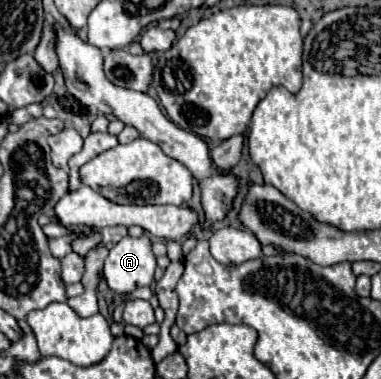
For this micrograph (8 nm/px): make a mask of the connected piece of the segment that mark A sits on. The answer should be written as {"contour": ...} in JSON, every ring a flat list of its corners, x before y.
{"contour":[[126,236,110,252,104,262,104,278,112,292,130,294,140,286,154,282,156,256,152,254,150,238]]}

